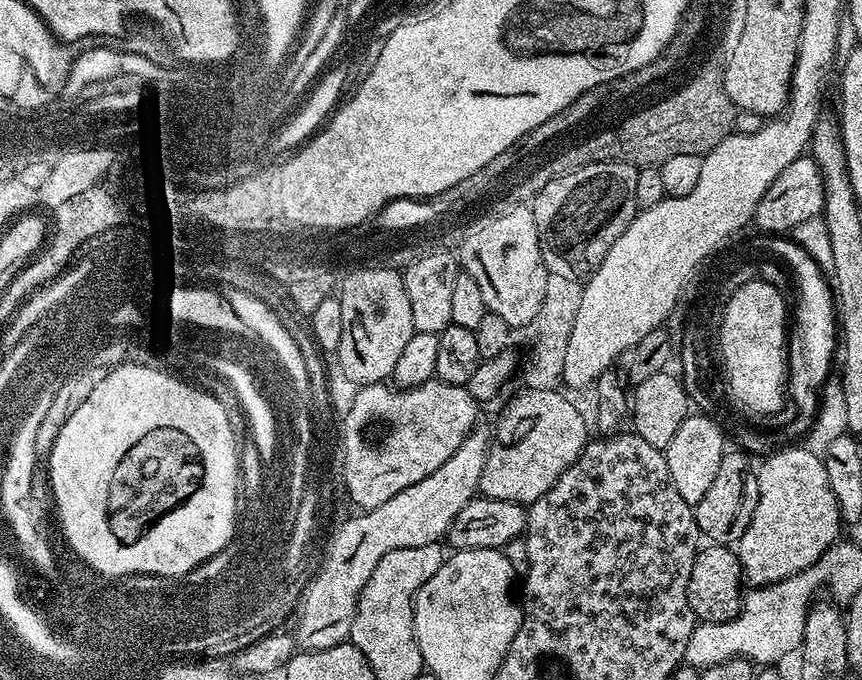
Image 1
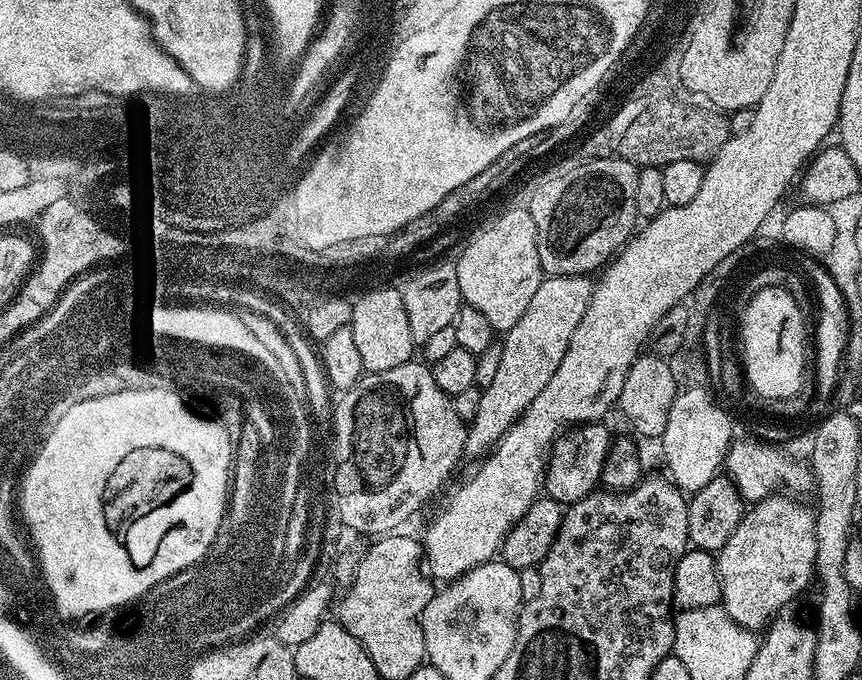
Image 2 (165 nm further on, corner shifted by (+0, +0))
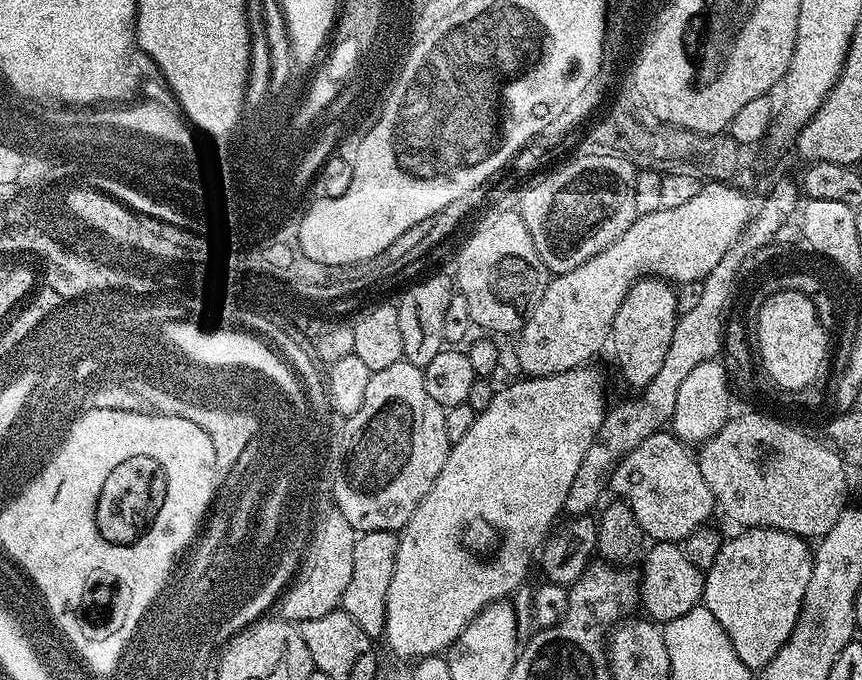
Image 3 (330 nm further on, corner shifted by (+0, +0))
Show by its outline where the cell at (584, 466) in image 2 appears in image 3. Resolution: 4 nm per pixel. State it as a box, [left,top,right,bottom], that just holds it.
[610,430,717,542]

